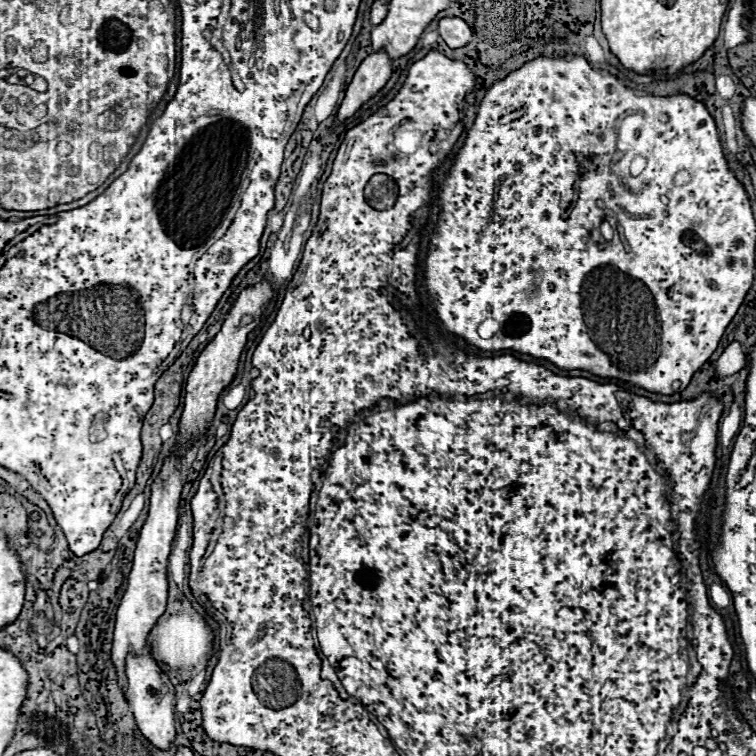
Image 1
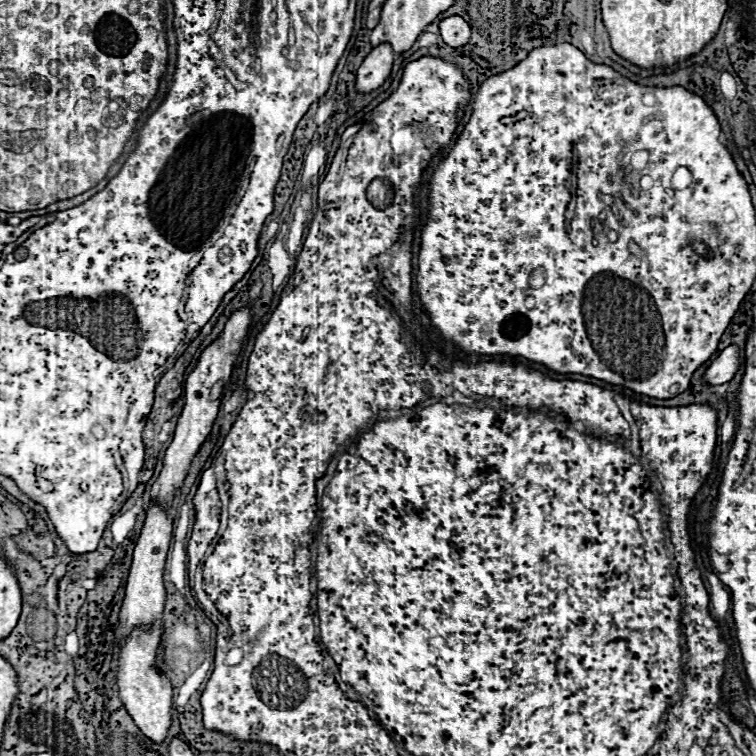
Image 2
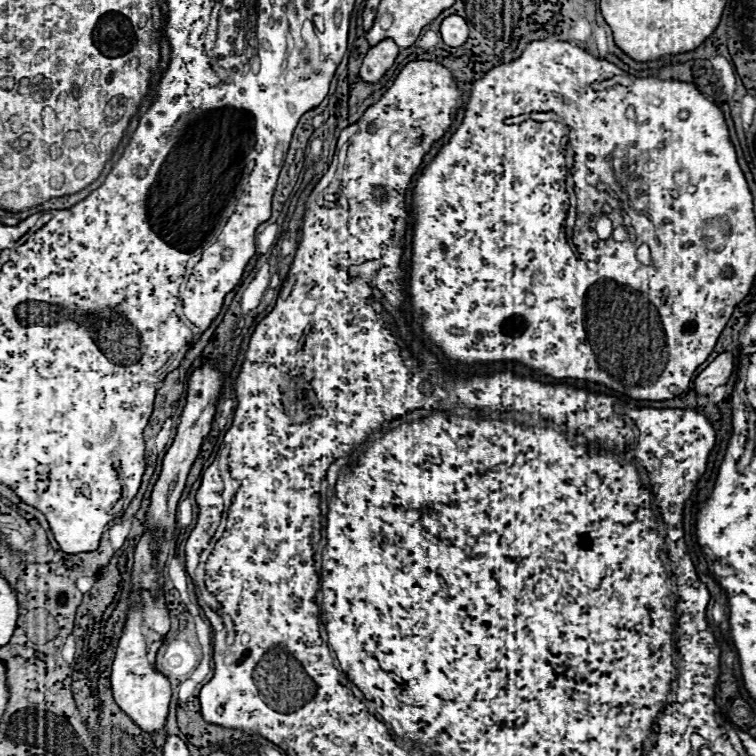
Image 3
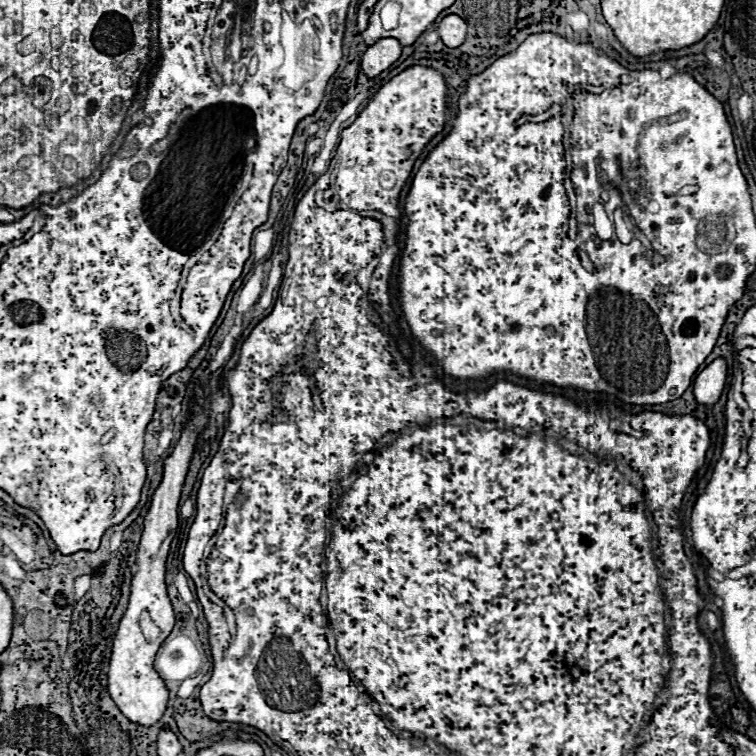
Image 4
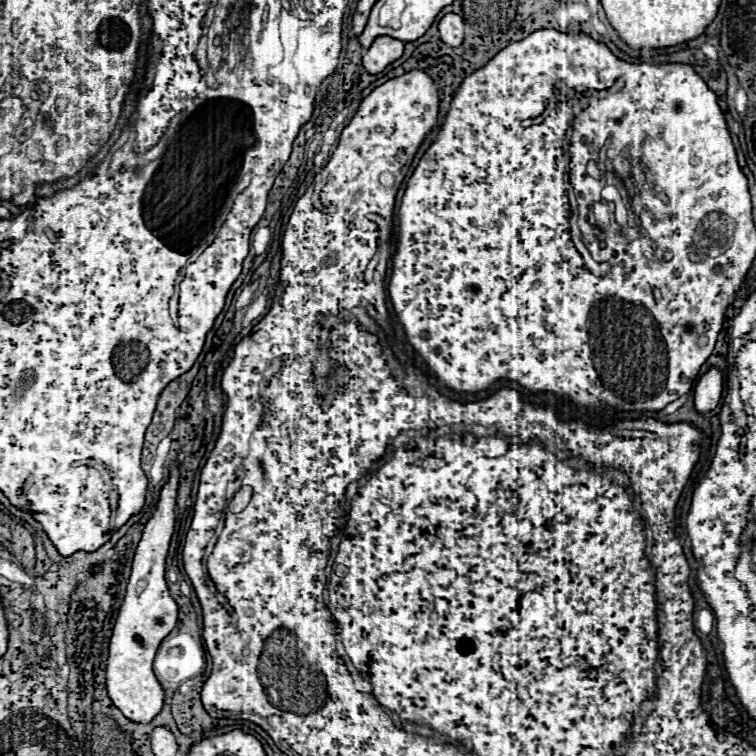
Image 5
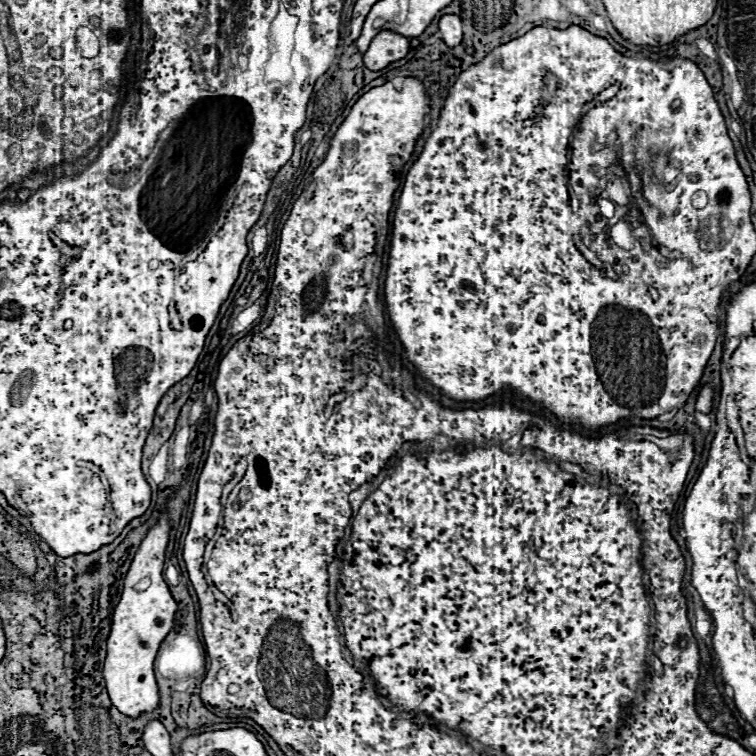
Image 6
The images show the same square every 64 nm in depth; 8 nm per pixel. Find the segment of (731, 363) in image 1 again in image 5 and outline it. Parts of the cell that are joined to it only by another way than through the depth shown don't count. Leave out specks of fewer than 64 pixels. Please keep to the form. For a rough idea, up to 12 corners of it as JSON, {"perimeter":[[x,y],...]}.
{"perimeter":[[712,366],[698,378],[698,412],[716,408],[722,396],[722,370]]}

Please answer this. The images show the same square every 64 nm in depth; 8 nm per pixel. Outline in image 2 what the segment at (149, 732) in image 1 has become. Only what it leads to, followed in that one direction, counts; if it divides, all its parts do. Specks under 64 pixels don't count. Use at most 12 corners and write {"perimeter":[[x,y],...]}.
{"perimeter":[[160,624],[128,636],[118,690],[152,742],[172,724],[172,684],[156,668]]}

